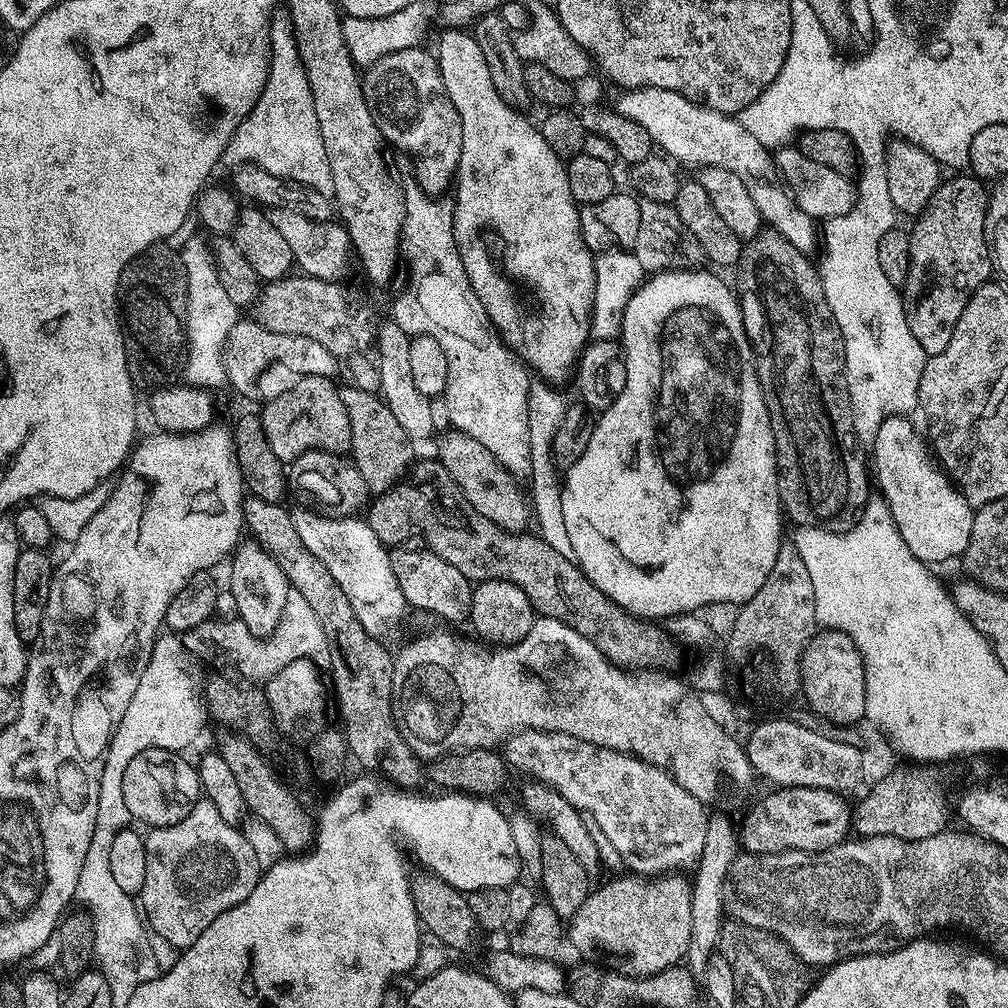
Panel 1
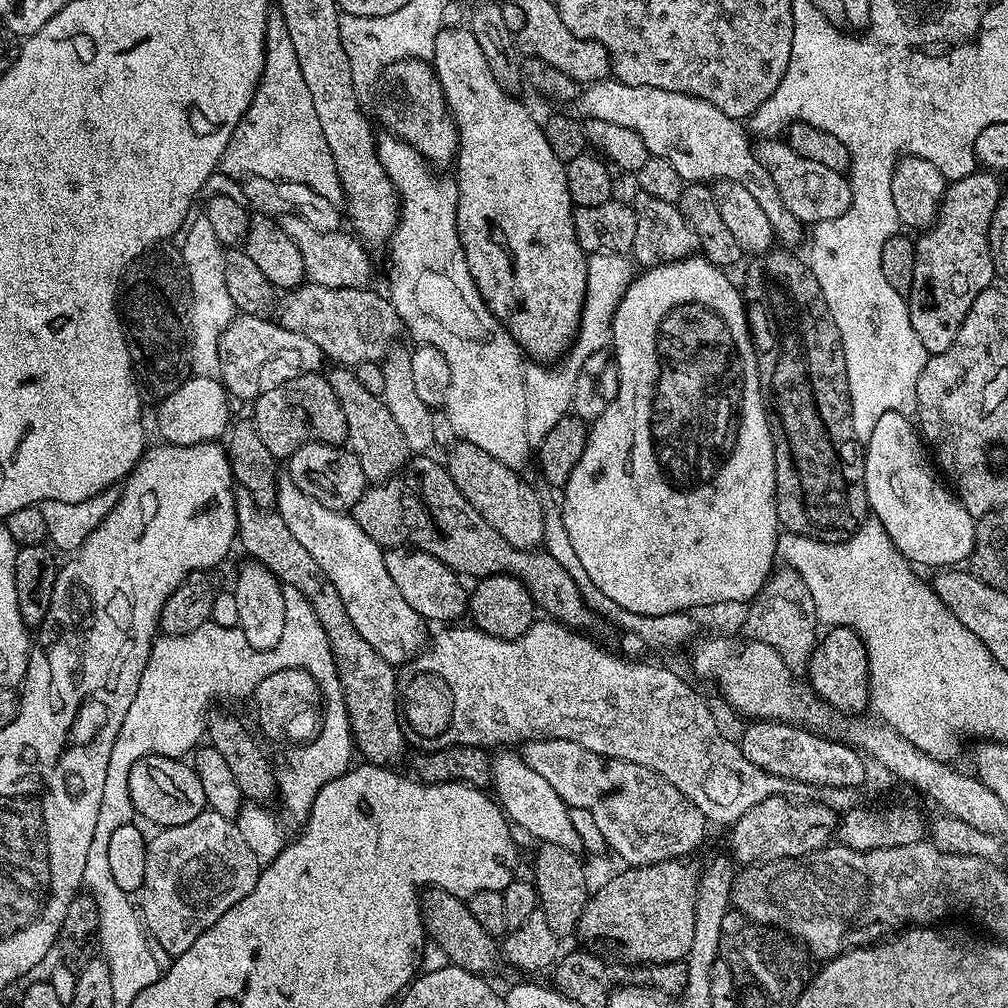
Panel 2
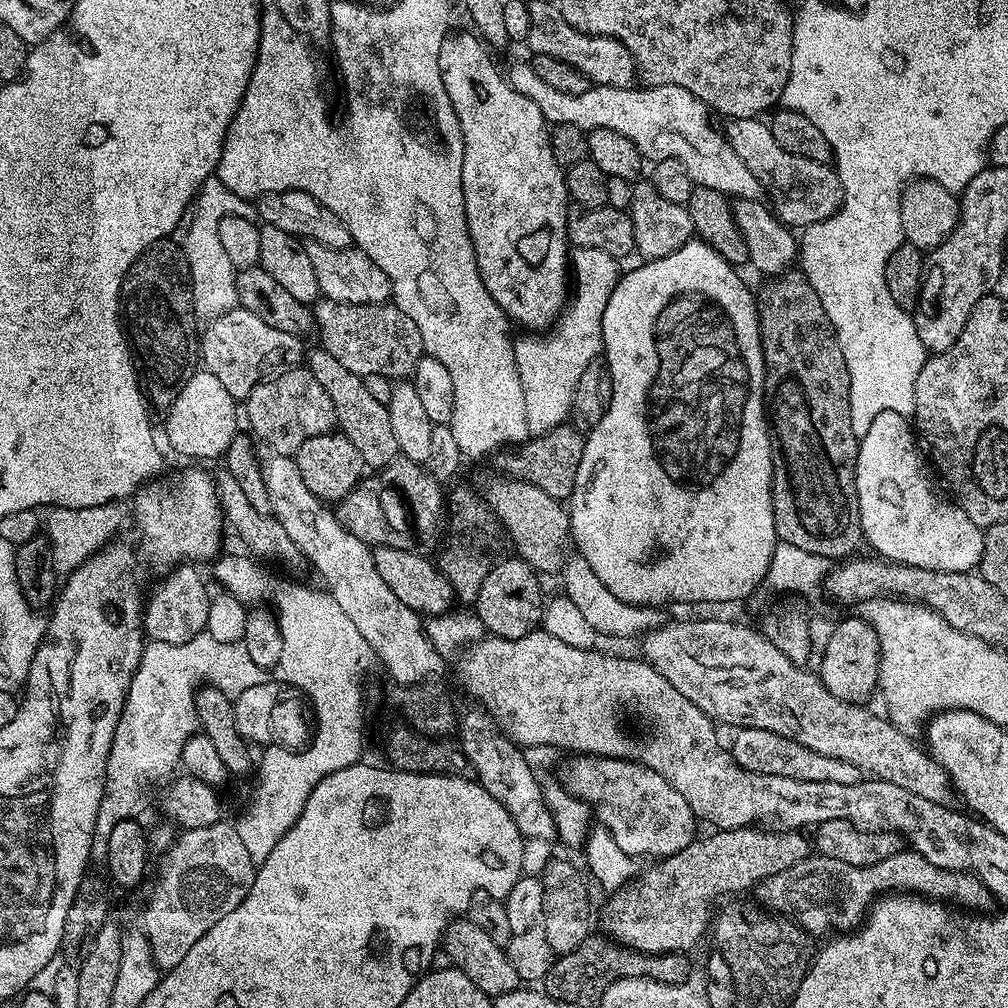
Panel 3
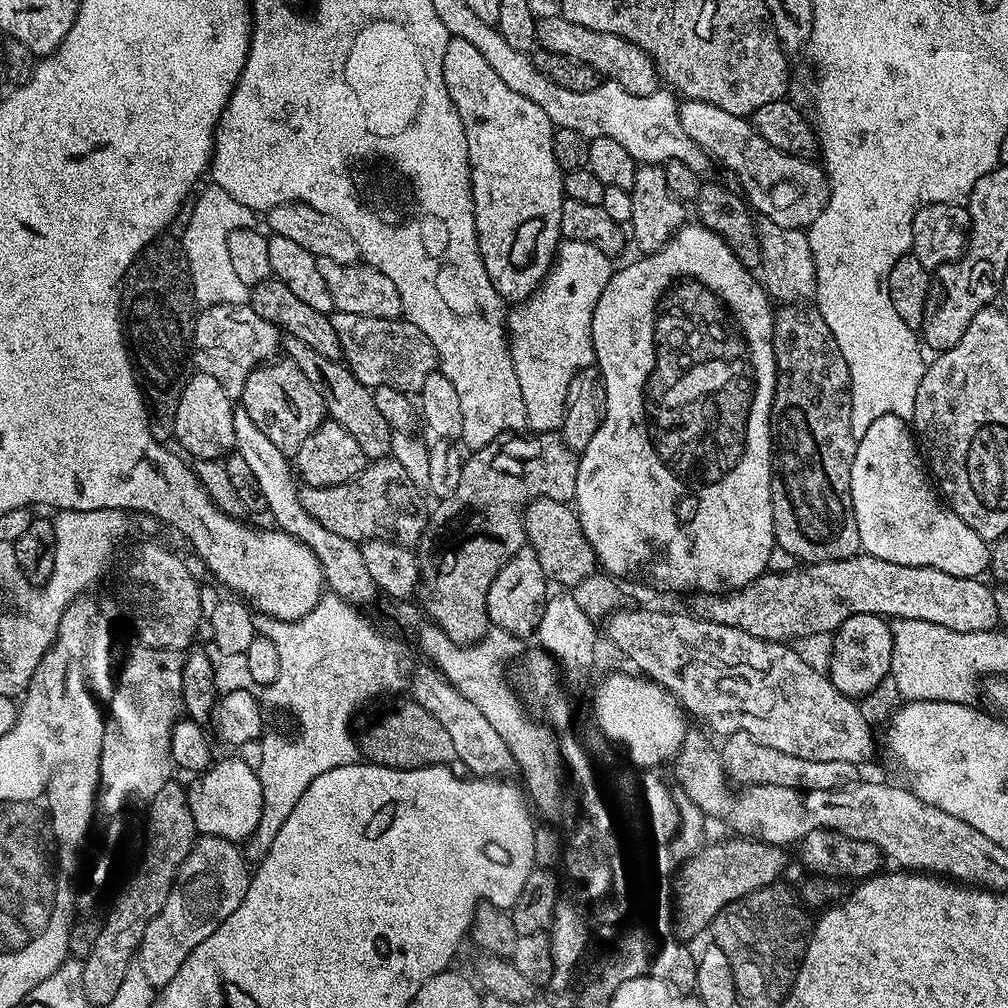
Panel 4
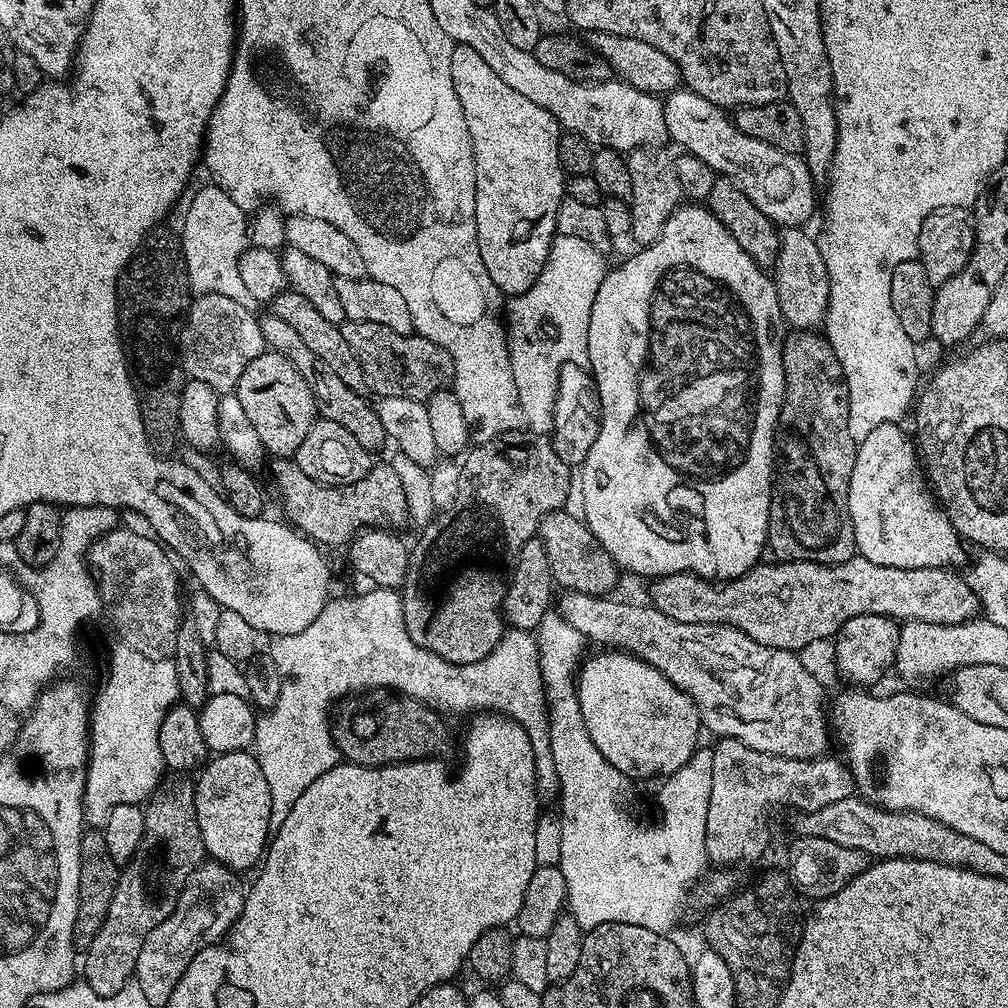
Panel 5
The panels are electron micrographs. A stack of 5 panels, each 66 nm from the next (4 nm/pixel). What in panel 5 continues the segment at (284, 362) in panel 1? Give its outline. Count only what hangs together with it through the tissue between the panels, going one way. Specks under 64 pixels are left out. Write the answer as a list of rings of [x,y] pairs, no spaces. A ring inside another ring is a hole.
[[[204,292],[198,296],[189,303],[186,319],[178,328],[179,367],[182,372],[184,368],[185,377],[204,382],[219,394],[235,393],[238,378],[242,378],[242,370],[246,370],[246,366],[250,366],[254,358],[258,358],[266,351],[257,313],[252,313],[248,304],[234,302],[234,298],[225,292],[218,294]]]

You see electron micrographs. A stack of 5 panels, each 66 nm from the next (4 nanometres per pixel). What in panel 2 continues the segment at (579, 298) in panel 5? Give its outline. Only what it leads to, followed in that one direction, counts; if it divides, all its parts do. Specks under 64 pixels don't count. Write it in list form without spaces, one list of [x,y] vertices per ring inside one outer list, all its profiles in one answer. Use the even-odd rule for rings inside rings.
[[[593,252],[588,256],[584,309],[580,315],[580,329],[576,331],[576,339],[572,341],[571,349],[551,366],[544,362],[532,362],[524,370],[526,434],[529,445],[539,446],[546,434],[550,434],[550,430],[554,430],[554,426],[558,426],[558,422],[562,422],[562,418],[569,415],[582,362],[586,362],[590,354],[609,347],[616,308],[634,279],[632,268],[634,269],[633,261],[622,252]]]

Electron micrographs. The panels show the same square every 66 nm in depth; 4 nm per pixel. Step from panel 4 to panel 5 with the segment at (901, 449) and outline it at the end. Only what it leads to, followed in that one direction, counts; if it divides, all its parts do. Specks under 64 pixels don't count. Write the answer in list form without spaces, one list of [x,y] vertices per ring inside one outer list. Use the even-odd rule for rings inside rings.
[[[899,423],[874,426],[874,430],[859,441],[848,491],[850,522],[854,526],[857,553],[870,562],[878,562],[878,566],[951,569],[960,566],[956,564],[963,565],[965,541],[956,533],[950,518],[940,507],[926,479],[913,437],[909,433],[907,436],[900,427]]]

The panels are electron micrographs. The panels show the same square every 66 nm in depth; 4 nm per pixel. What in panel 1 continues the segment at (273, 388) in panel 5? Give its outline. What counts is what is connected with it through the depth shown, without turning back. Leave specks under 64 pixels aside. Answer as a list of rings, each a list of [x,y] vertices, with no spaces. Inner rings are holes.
[[[307,376],[302,378],[286,394],[278,394],[273,400],[263,405],[264,412],[259,413],[262,430],[266,430],[266,442],[270,442],[270,450],[278,454],[278,458],[291,462],[308,450],[322,450],[337,454],[348,454],[352,451],[352,435],[350,434],[350,414],[340,397],[340,388],[337,381],[330,376]]]

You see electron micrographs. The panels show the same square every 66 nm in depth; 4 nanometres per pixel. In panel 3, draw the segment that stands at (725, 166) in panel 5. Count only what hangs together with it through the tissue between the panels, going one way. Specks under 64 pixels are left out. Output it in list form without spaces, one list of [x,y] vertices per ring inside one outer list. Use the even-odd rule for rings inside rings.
[[[763,119],[728,120],[726,135],[728,145],[746,162],[746,170],[754,174],[754,178],[766,193],[767,203],[782,223],[796,230],[809,228],[812,224],[820,224],[840,209],[844,201],[844,191],[840,179],[828,164],[819,164],[806,158],[798,158],[794,154],[786,154],[778,142],[774,142],[774,134],[770,134],[767,123]]]

